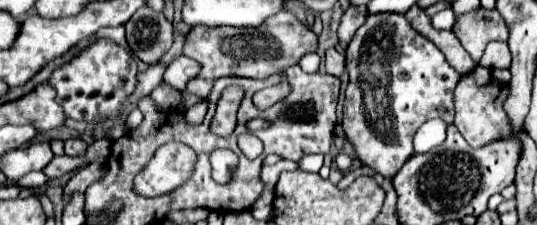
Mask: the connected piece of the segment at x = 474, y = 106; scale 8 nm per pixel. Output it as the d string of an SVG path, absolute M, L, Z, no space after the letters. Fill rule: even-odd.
M465 74L461 78L461 82L455 88L453 100L455 100L455 128L461 132L461 136L467 140L467 144L471 144L473 148L479 148L483 144L489 144L497 138L507 138L507 134L511 132L507 114L503 112L503 102L507 98L507 84L501 84L497 80L491 80L487 86L479 88L475 86L475 80Z

